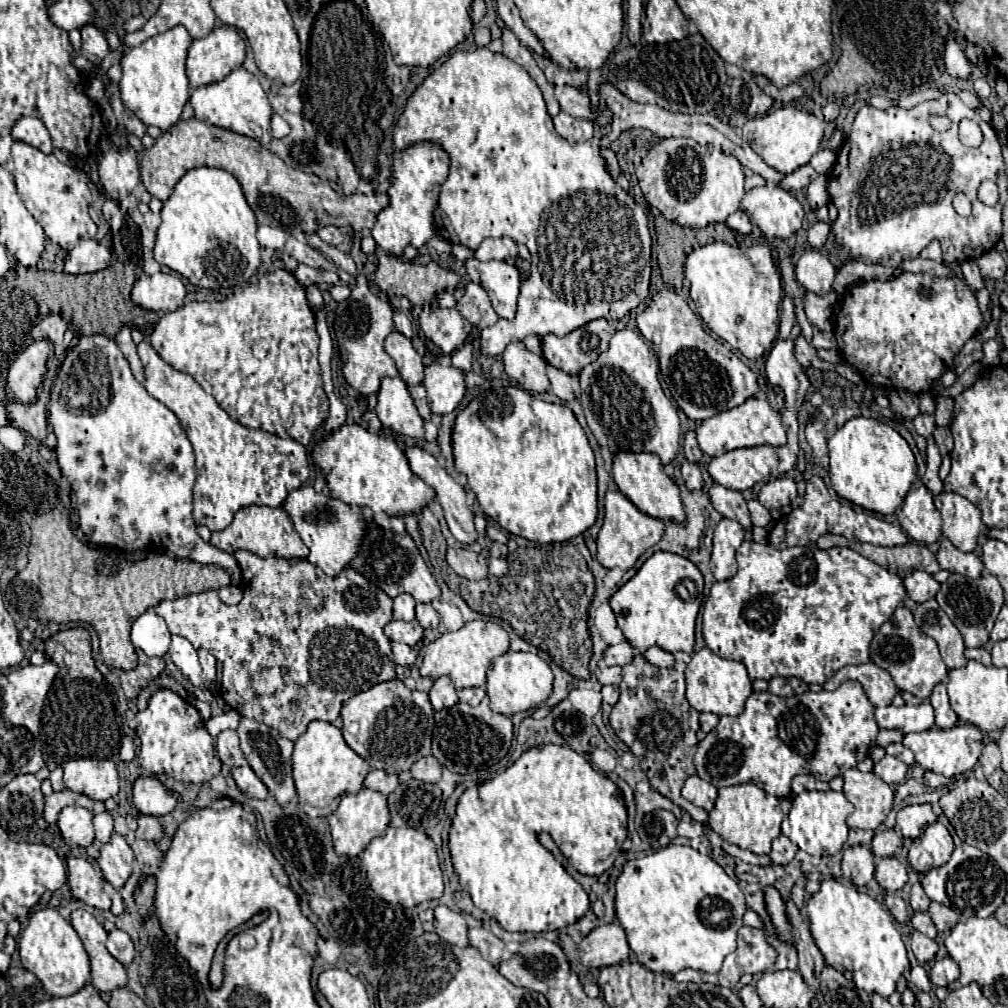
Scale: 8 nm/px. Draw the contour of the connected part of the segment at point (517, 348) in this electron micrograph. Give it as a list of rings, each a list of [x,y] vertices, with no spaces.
[[[513,342],[503,352],[503,364],[509,378],[517,380],[525,390],[545,392],[549,380],[545,374],[545,360],[531,354],[523,342]]]

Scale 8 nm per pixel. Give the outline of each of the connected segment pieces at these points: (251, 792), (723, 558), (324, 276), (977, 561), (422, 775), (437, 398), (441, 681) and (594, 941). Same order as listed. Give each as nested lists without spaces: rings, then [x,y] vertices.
[[[251,766],[233,768],[231,774],[233,774],[237,786],[239,786],[247,796],[253,796],[253,798],[259,798],[259,800],[269,798],[269,790],[267,790],[267,786],[257,778],[257,774],[251,770]]]
[[[723,518],[713,536],[713,556],[711,556],[711,570],[717,580],[729,580],[737,574],[735,550],[743,542],[745,530],[737,520]]]
[[[299,264],[299,268],[295,270],[295,278],[299,280],[301,286],[309,286],[309,284],[319,284],[319,282],[327,282],[327,284],[339,284],[339,278],[335,272],[319,272],[319,270],[313,270],[305,264]]]
[[[947,538],[941,540],[937,560],[943,570],[949,570],[953,574],[963,574],[969,578],[979,578],[983,570],[983,562],[975,552],[961,552]]]
[[[423,756],[411,766],[411,776],[421,782],[439,782],[441,780],[441,764],[435,756]]]
[[[443,364],[425,368],[423,386],[427,390],[427,400],[431,402],[431,412],[439,416],[453,412],[467,392],[465,372]]]
[[[441,676],[435,680],[433,688],[429,690],[429,698],[435,710],[443,710],[443,708],[451,708],[453,704],[457,704],[457,690],[451,682],[451,678]]]
[[[603,924],[589,932],[579,944],[579,958],[585,968],[613,966],[629,958],[625,930],[619,924]]]

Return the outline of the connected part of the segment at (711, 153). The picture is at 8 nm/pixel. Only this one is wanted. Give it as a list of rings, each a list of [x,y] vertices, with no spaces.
[[[661,138],[651,144],[637,168],[637,180],[649,206],[657,208],[667,220],[691,228],[725,222],[737,212],[745,196],[743,178],[743,166],[735,156],[725,154],[713,144],[701,146],[691,138]]]

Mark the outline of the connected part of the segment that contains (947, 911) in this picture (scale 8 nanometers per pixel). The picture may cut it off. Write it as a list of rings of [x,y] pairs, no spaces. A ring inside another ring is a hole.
[[[931,902],[929,906],[929,916],[933,918],[933,924],[937,926],[939,932],[945,932],[945,930],[951,930],[957,922],[959,922],[959,914],[939,902]]]

